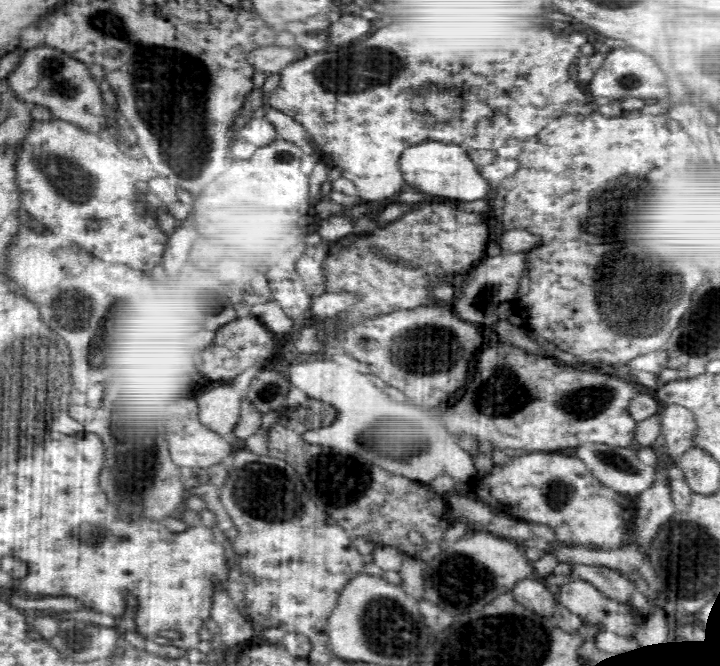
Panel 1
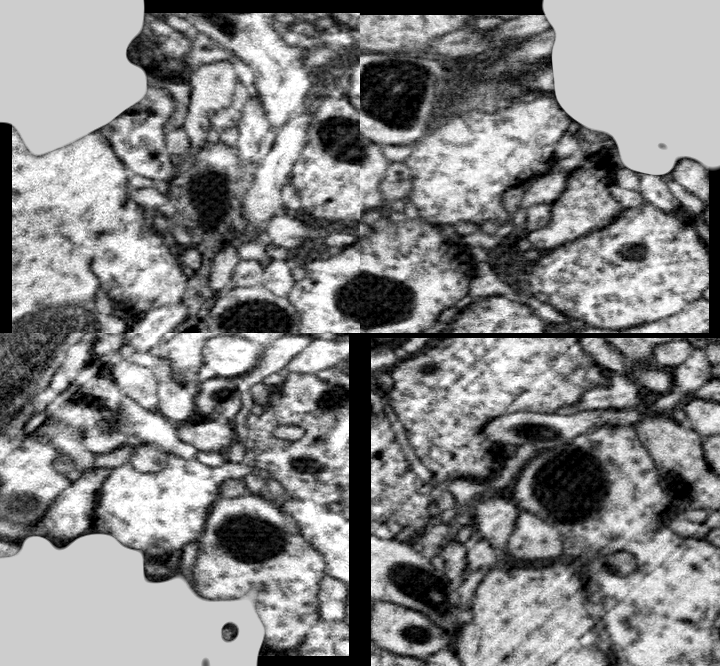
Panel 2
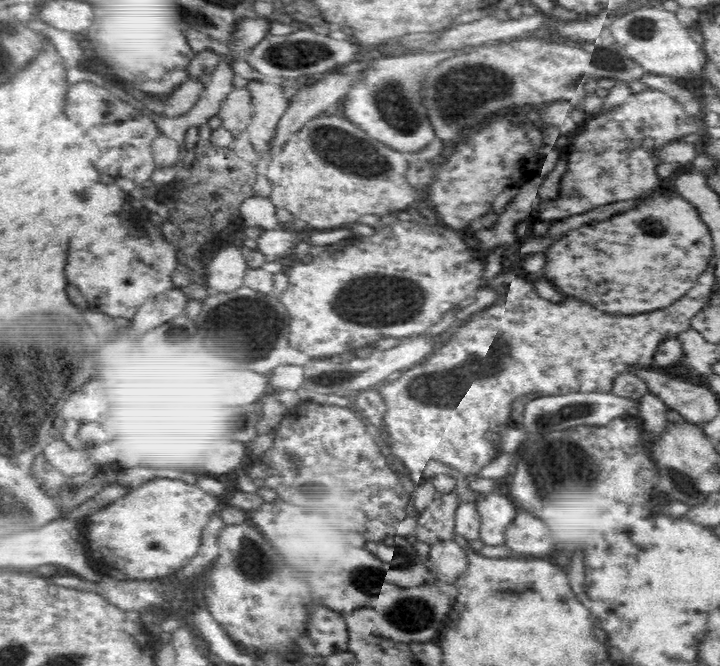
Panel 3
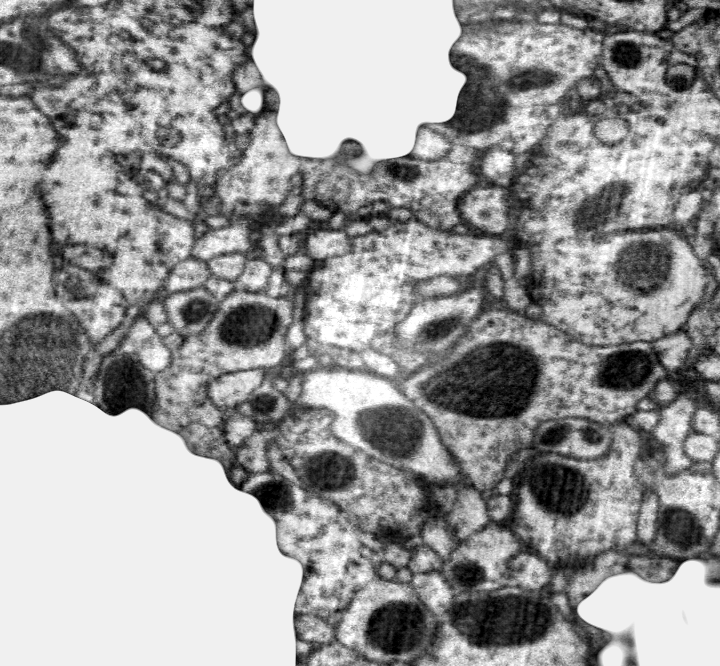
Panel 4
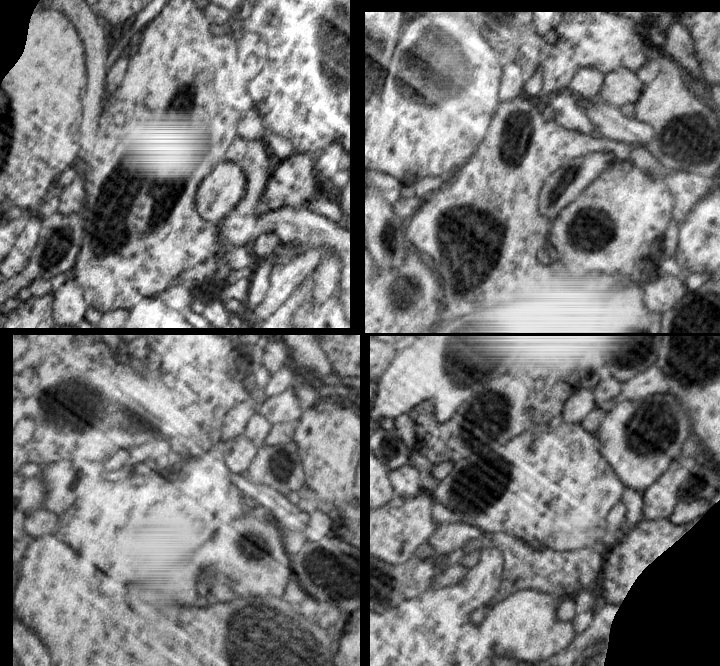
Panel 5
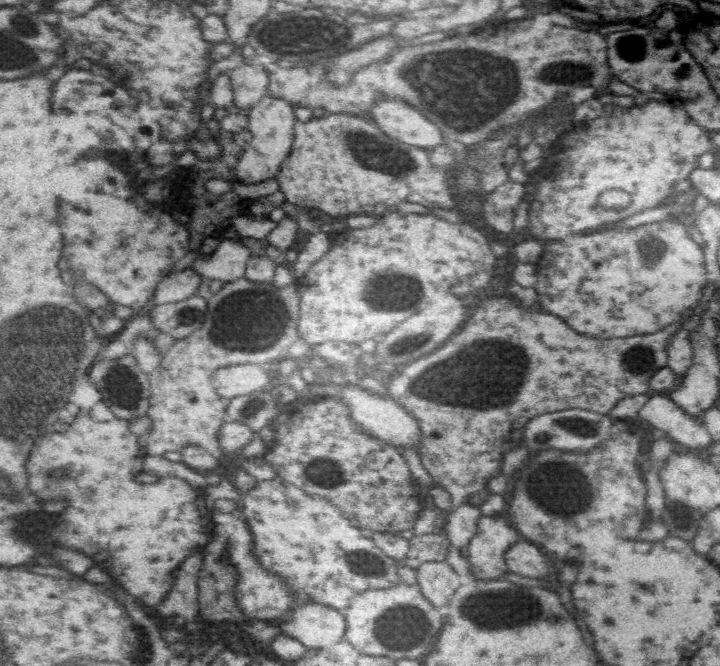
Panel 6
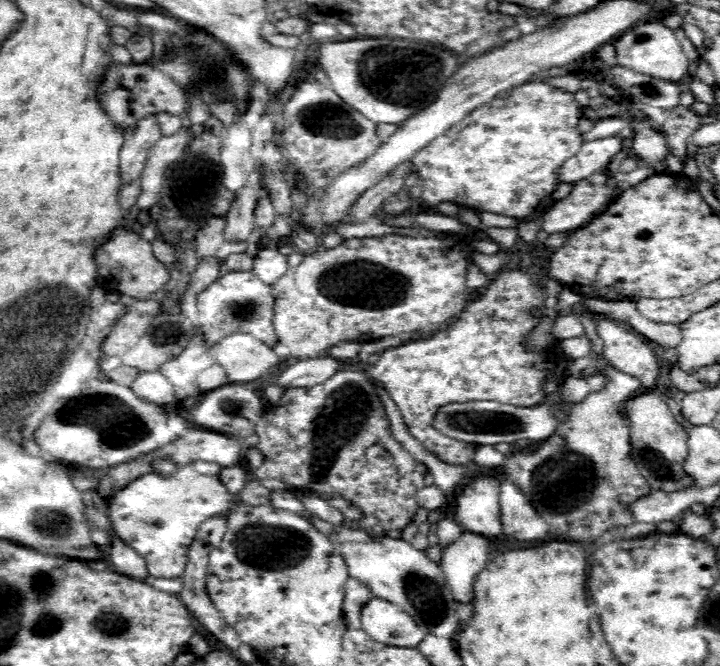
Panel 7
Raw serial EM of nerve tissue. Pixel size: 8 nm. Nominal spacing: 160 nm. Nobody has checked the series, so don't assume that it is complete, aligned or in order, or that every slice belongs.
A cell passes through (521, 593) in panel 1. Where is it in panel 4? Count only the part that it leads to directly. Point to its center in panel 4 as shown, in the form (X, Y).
(531, 572)

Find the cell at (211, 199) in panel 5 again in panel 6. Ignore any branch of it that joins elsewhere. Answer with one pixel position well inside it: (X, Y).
(395, 118)

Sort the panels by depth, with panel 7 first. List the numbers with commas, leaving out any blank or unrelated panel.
7, 2, 3, 6, 4, 5, 1

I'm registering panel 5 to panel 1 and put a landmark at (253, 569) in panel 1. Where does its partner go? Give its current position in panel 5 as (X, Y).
(539, 532)

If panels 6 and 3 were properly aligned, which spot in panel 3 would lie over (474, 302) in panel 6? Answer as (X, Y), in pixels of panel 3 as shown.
(469, 316)

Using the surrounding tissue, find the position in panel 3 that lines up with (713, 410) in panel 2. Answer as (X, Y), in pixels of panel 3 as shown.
(707, 392)

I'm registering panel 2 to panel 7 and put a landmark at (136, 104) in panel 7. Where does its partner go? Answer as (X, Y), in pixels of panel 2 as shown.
(148, 116)

